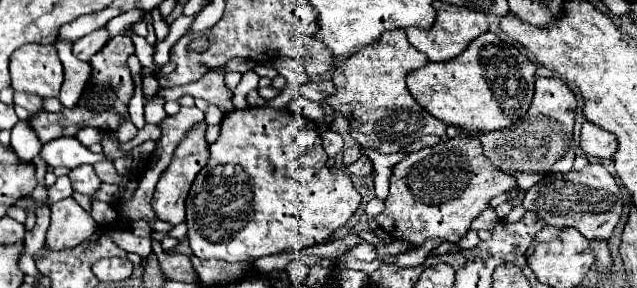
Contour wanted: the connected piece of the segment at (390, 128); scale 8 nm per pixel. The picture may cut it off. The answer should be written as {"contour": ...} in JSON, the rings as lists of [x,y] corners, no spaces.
{"contour":[[[403,29],[387,31],[381,41],[365,45],[333,71],[335,93],[323,103],[331,105],[333,111],[341,113],[349,121],[349,135],[359,143],[359,147],[371,147],[379,153],[397,153],[425,135],[443,137],[447,125],[419,107],[405,87],[407,73],[427,63],[427,55],[413,49]]]}

